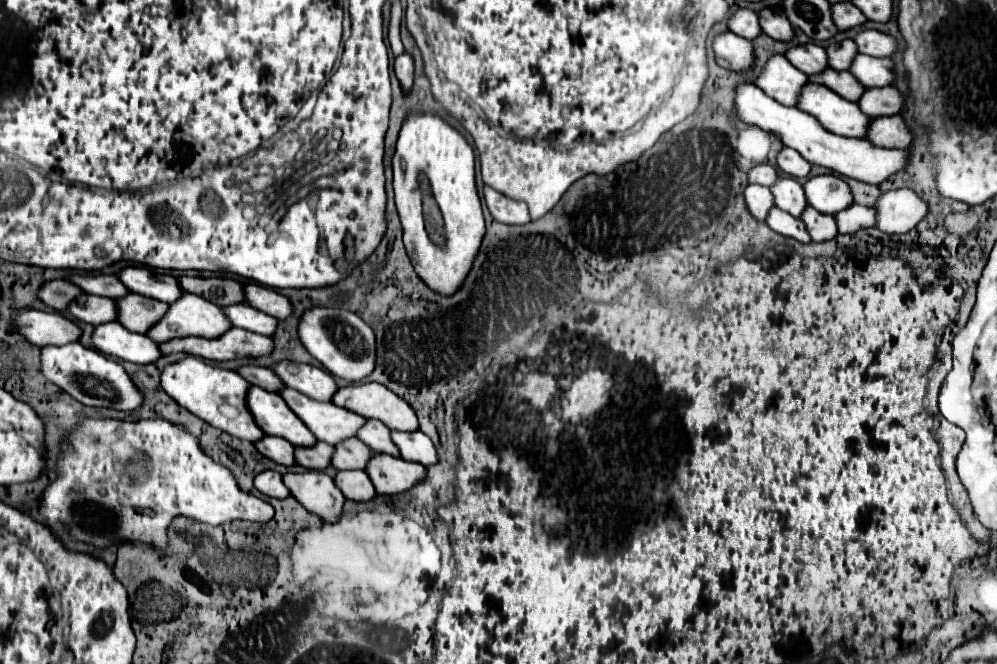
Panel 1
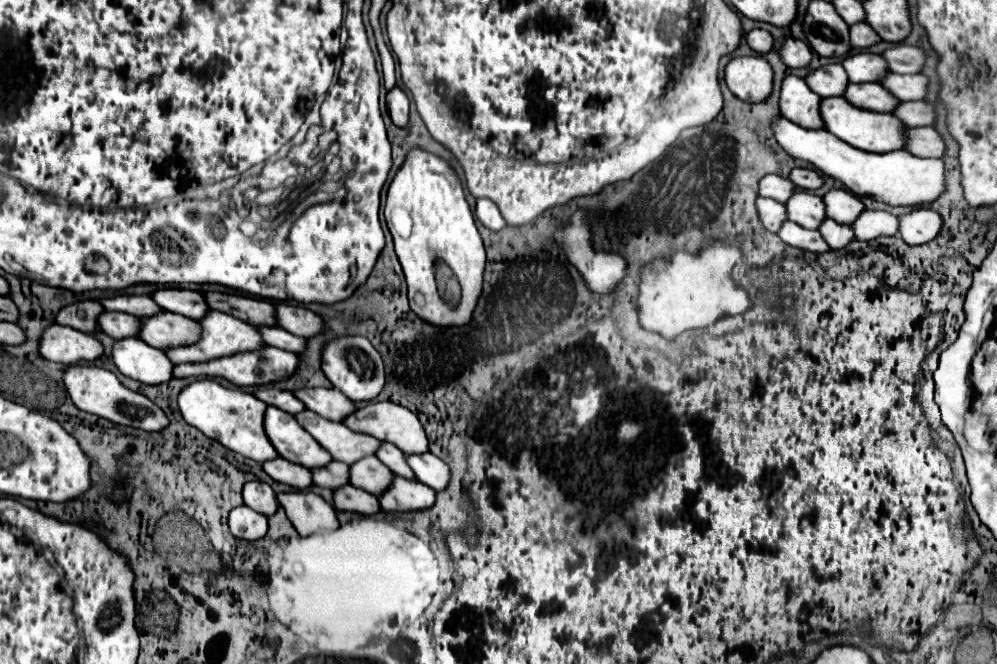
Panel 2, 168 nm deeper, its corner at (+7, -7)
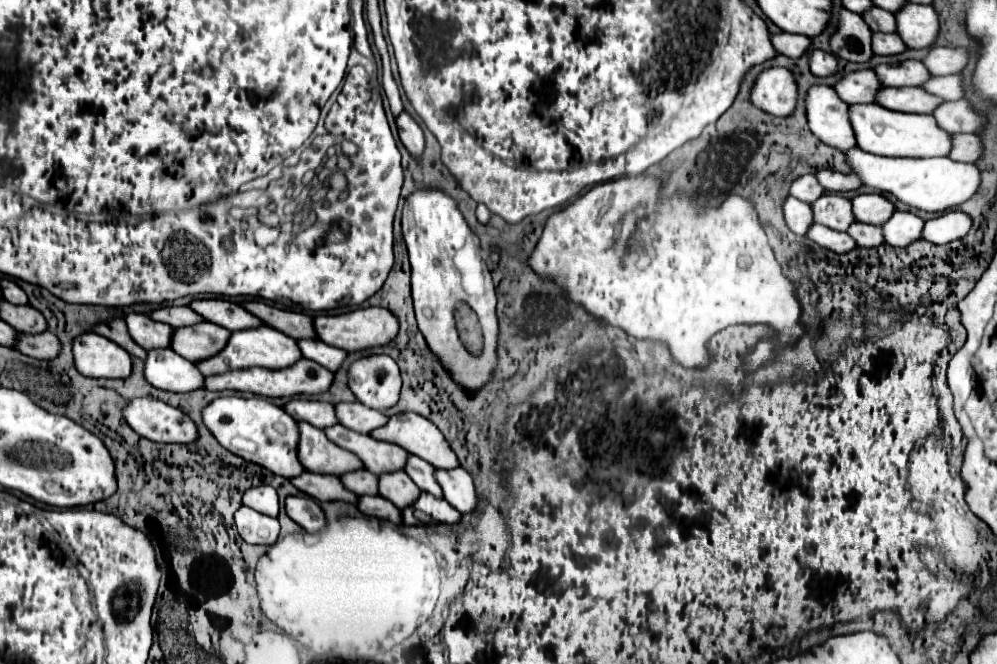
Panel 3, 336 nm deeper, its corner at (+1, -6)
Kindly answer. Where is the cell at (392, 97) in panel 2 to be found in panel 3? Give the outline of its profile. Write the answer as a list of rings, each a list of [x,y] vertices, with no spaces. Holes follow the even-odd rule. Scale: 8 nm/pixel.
[[[402,112],[398,116],[396,126],[398,126],[400,142],[406,146],[406,150],[410,152],[410,156],[422,158],[422,152],[424,152],[424,134],[422,134],[422,128],[406,112]]]

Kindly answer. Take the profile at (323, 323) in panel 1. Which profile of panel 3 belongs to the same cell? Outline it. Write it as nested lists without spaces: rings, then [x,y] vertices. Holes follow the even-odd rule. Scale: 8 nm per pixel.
[[[374,354],[356,360],[350,366],[348,380],[356,398],[370,408],[388,410],[400,398],[402,378],[396,362],[390,356]]]

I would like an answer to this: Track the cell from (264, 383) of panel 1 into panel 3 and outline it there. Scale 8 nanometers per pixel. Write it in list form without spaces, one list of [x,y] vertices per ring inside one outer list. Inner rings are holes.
[[[290,400],[284,410],[296,420],[296,422],[308,422],[320,430],[328,426],[336,426],[336,410],[332,404],[316,402],[316,400]]]

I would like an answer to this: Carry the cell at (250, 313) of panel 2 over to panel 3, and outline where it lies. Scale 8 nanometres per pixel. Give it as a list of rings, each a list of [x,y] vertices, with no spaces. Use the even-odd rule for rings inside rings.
[[[246,302],[242,306],[250,310],[254,316],[258,316],[262,322],[266,322],[270,328],[276,328],[294,340],[318,338],[314,332],[314,320],[306,314],[282,310],[266,302]]]

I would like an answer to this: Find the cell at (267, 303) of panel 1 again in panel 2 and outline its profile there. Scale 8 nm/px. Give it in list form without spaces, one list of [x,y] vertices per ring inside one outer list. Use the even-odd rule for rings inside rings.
[[[276,303],[274,309],[276,309],[276,325],[290,331],[292,335],[308,339],[318,331],[322,331],[322,319],[316,313],[308,311],[306,307]]]

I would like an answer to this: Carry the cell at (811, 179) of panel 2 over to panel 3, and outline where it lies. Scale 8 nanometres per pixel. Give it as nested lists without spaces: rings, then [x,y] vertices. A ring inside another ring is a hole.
[[[822,170],[816,174],[816,178],[820,180],[820,184],[828,190],[828,192],[850,192],[850,190],[858,190],[862,186],[862,180],[856,174],[840,174],[840,172],[830,172],[830,170]]]

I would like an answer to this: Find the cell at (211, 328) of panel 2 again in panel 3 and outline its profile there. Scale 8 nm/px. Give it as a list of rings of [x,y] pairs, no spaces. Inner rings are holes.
[[[260,326],[254,330],[240,330],[240,332],[232,332],[230,342],[226,344],[226,348],[216,354],[214,358],[208,358],[206,362],[198,362],[196,366],[202,370],[204,376],[216,376],[216,374],[226,374],[232,370],[246,370],[246,368],[268,368],[268,370],[282,370],[288,368],[296,362],[302,360],[302,352],[298,348],[298,342],[294,338],[288,338],[286,334],[270,328],[270,326]]]

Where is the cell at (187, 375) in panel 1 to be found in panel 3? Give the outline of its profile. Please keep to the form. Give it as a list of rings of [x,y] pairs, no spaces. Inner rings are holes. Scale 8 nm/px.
[[[252,396],[252,398],[218,398],[206,406],[202,412],[204,424],[214,434],[214,438],[232,454],[264,466],[276,476],[296,478],[304,472],[304,466],[298,462],[298,440],[300,430],[294,418],[286,414],[282,408],[274,406],[268,398]]]

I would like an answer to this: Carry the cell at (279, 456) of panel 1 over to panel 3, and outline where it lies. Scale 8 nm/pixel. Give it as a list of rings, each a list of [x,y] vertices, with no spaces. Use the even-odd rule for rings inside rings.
[[[304,472],[298,478],[290,480],[300,492],[312,496],[318,502],[348,502],[348,504],[356,504],[358,496],[350,490],[344,488],[342,480],[338,476],[328,476],[328,474],[310,474]]]

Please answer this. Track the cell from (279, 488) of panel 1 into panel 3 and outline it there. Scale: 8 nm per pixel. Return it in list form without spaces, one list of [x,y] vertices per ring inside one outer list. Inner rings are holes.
[[[262,484],[262,486],[246,490],[242,504],[246,504],[248,508],[252,508],[256,512],[266,514],[266,516],[278,516],[278,494],[272,486]]]

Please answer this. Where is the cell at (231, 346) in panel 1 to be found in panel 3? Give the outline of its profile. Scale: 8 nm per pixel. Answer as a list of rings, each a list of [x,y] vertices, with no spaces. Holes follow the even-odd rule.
[[[302,360],[286,370],[266,370],[266,368],[250,368],[250,370],[242,370],[242,372],[230,372],[230,374],[220,374],[220,376],[210,376],[206,378],[206,386],[208,390],[234,390],[234,392],[252,392],[258,396],[266,396],[266,398],[292,398],[298,394],[324,394],[330,390],[334,380],[334,374],[330,370],[326,370],[324,366],[312,362],[312,360]]]

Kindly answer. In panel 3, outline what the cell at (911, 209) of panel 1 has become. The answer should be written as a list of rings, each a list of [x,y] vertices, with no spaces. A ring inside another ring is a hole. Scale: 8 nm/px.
[[[950,210],[940,214],[938,218],[928,220],[922,238],[934,244],[948,244],[964,238],[970,228],[972,228],[972,218],[966,212]]]

